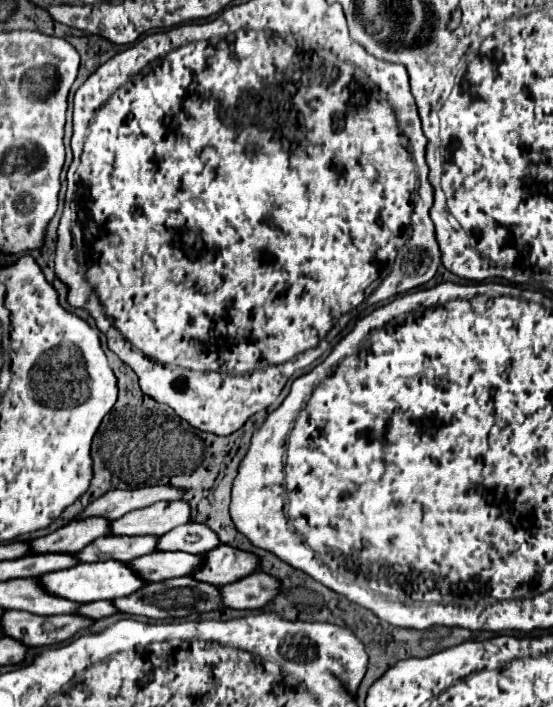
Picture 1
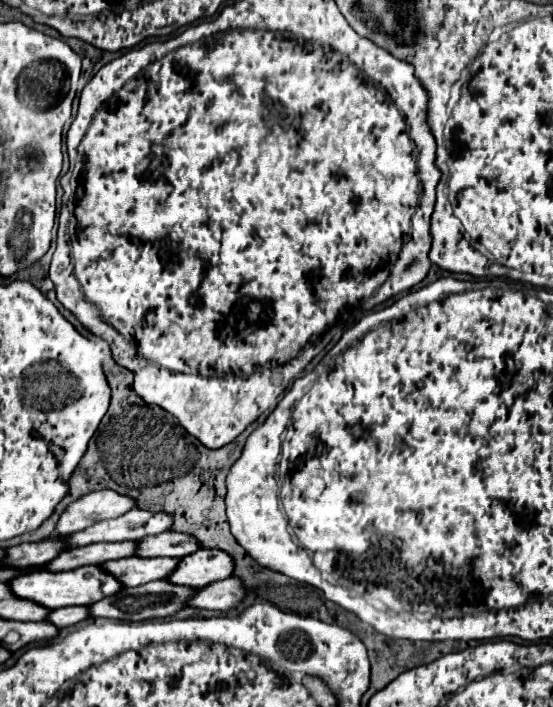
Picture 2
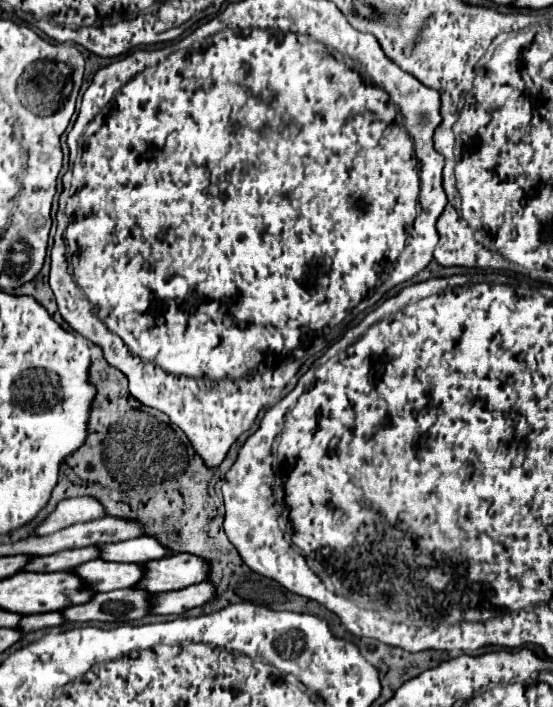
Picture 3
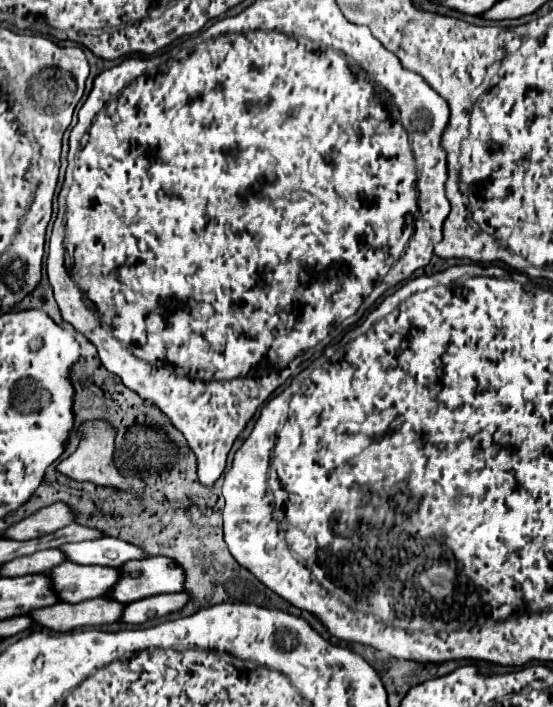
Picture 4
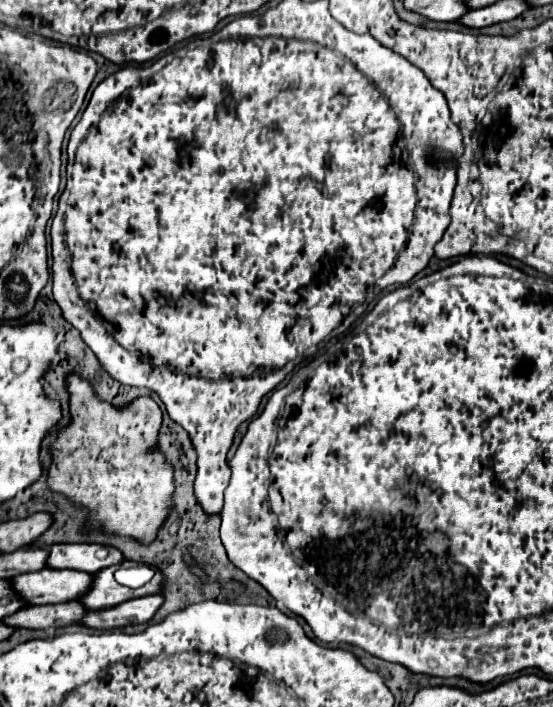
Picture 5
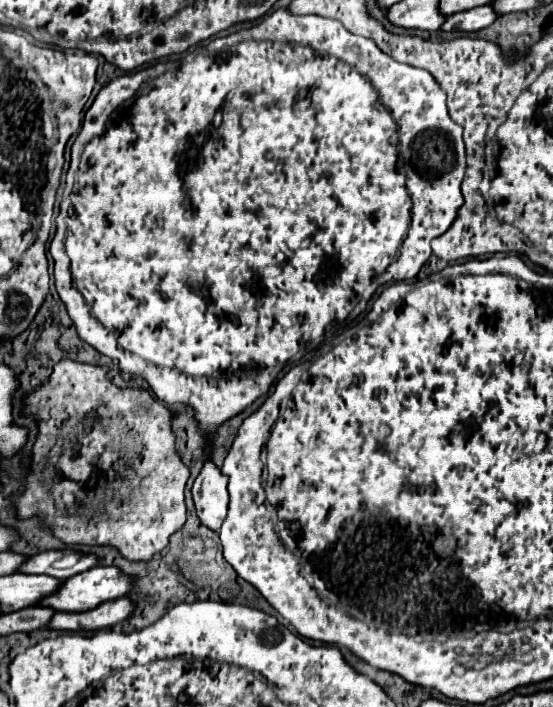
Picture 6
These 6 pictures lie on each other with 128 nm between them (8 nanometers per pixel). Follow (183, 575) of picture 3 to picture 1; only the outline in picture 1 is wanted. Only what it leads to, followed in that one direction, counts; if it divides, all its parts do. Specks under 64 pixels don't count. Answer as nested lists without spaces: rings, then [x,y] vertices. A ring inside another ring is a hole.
[[[220,544],[218,548],[214,548],[204,556],[204,566],[192,576],[202,582],[224,586],[242,580],[244,576],[250,576],[254,570],[258,568],[256,568],[256,556],[252,556],[252,552]]]

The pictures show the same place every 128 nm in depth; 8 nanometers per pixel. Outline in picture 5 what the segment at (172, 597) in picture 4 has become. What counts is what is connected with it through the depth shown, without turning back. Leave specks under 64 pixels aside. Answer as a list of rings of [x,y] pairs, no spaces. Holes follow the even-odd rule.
[[[162,594],[134,598],[108,610],[96,610],[84,616],[80,624],[98,628],[98,630],[112,630],[112,628],[124,628],[128,624],[142,624],[142,622],[148,622],[158,612],[160,604],[164,604]]]

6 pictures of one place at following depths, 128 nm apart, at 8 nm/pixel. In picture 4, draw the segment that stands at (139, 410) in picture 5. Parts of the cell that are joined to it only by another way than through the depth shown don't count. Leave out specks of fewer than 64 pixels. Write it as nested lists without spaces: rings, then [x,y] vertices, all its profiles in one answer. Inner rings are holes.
[[[98,420],[98,424],[84,424],[80,428],[84,432],[84,438],[80,442],[80,446],[76,448],[76,452],[72,456],[68,456],[66,460],[62,460],[58,464],[58,470],[62,474],[68,474],[76,480],[92,480],[96,484],[102,484],[102,486],[116,486],[116,488],[132,488],[136,492],[142,490],[144,482],[138,480],[138,478],[122,478],[116,470],[116,466],[112,464],[112,452],[114,452],[114,428],[102,420]]]

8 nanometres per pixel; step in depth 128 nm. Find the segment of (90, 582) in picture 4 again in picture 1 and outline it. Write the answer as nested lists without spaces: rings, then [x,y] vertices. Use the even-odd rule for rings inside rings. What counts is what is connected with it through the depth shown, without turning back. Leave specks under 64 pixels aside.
[[[158,550],[148,556],[140,556],[130,564],[146,582],[160,582],[160,580],[178,578],[178,576],[192,576],[192,572],[196,572],[204,564],[204,556],[196,556],[188,552]]]

